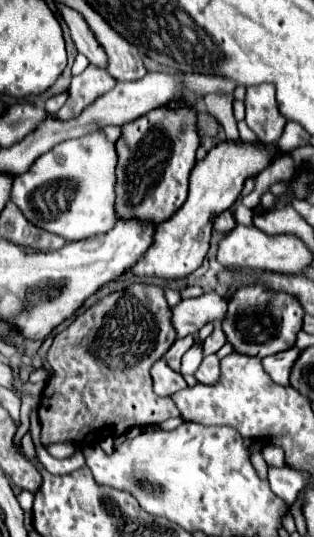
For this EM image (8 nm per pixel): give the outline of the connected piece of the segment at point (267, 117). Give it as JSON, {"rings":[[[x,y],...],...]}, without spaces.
{"rings":[[[274,85],[248,87],[246,123],[262,143],[276,143],[284,131],[286,117],[278,111]]]}

